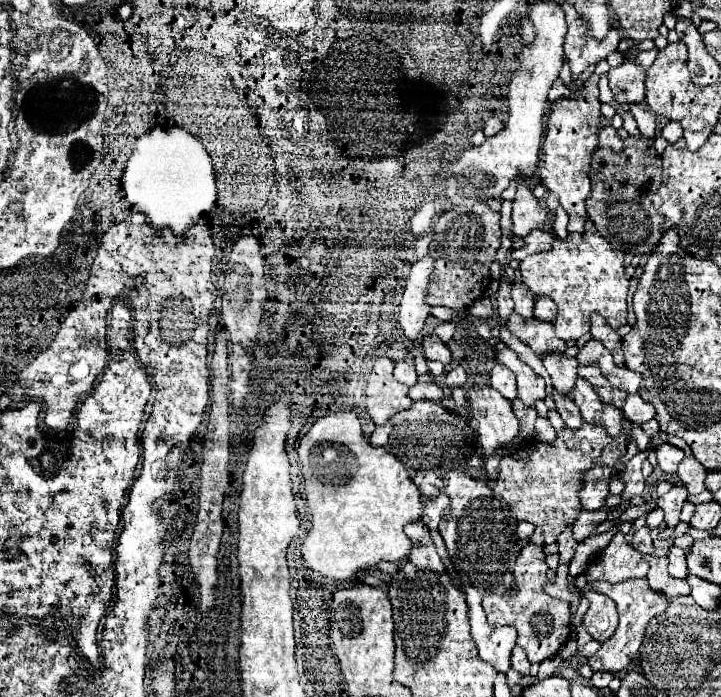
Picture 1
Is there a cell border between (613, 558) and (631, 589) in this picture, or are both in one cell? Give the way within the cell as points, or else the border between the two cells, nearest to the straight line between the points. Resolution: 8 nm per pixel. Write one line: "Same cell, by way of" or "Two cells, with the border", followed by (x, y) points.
Two cells, with the border (588, 584), (590, 582), (595, 581), (604, 581), (615, 584), (632, 578), (647, 578)

